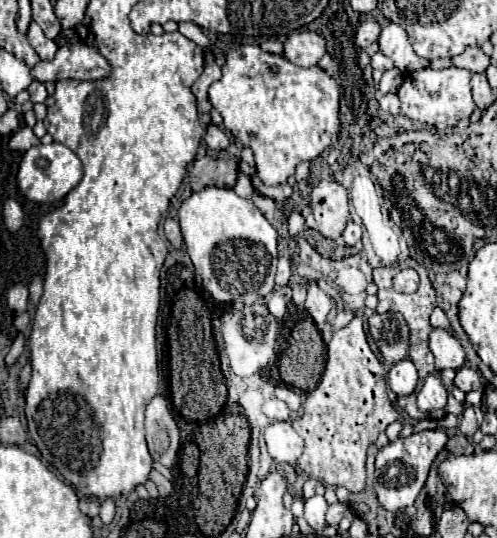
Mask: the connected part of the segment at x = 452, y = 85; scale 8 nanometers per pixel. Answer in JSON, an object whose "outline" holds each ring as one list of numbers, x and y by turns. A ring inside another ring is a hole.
{"outline":[[426,67,426,69,406,75,404,83,398,89,398,97,402,103,400,113,410,117,412,121,428,123,428,125,436,127,438,131,456,127,458,121,468,119,470,113,476,109,476,105,472,101,472,93,470,93,470,77,472,77,470,71,458,69,458,67,440,69,440,71]]}

